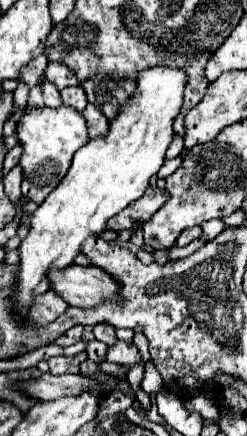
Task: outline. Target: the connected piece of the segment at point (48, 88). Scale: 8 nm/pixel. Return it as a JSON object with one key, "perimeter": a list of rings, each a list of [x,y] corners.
{"perimeter":[[[42,77],[40,81],[42,81],[42,93],[44,93],[44,103],[46,103],[46,107],[60,107],[62,103],[60,103],[60,93],[58,93],[56,85],[48,83],[44,77]]]}

